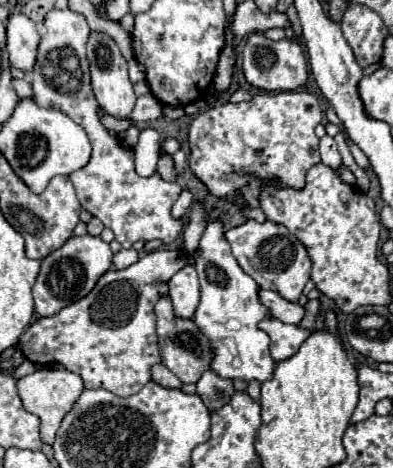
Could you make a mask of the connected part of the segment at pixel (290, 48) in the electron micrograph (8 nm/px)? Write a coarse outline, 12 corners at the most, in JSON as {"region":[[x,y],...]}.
{"region":[[253,33],[243,75],[263,91],[293,91],[307,81],[295,41]]}

